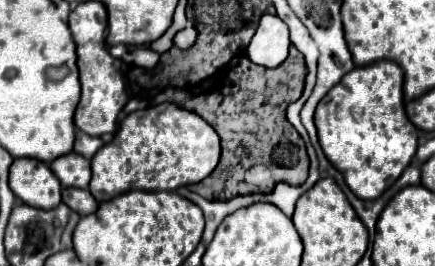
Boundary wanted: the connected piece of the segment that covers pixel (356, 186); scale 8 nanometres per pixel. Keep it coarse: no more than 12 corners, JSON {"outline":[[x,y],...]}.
{"outline":[[355,67],[317,105],[323,153],[359,199],[409,167],[403,69]]}

